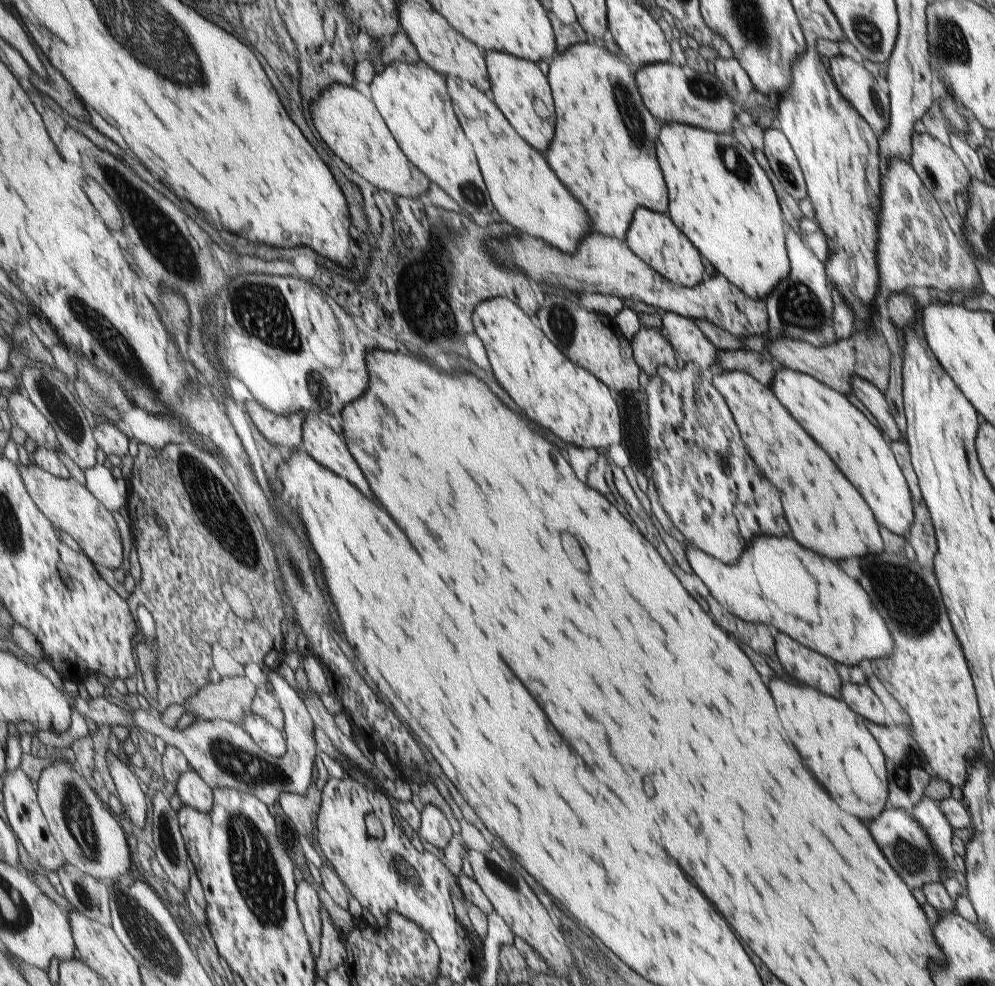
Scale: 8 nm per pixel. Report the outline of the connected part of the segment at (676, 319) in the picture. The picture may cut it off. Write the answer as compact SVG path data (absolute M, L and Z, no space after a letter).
M661 312L664 338L672 344L678 366L694 363L705 372L712 372L717 360L718 348L702 332L695 321L676 313Z

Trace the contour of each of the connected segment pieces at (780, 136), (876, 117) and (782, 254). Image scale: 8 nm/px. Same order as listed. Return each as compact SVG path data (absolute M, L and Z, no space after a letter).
M779 129L763 131L764 152L784 190L797 201L807 197L807 186L801 166L786 135Z
M838 55L830 59L830 68L833 72L833 80L840 94L846 102L860 114L874 130L880 140L881 134L890 124L890 98L878 85L873 74L869 74L864 65L861 65L849 57Z
M668 123L661 125L657 141L657 159L664 172L665 183L668 185L669 205L666 214L678 230L688 237L698 252L714 266L716 272L742 289L746 296L765 299L777 288L781 280L790 276L791 266L786 236L792 230L765 169L758 166L752 152L746 150L742 144L738 144L734 135L729 132L720 134L690 125Z

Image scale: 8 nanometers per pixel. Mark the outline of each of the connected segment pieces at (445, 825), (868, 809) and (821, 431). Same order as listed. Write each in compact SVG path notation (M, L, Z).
M424 805L421 811L419 835L438 848L446 848L452 838L453 828L444 813L432 805Z
M772 680L770 692L788 738L800 756L806 756L806 764L814 768L814 776L818 776L818 780L830 788L830 796L834 796L834 800L842 800L842 808L846 808L846 812L852 816L862 816L862 820L874 820L880 816L888 804L887 766L878 742L864 726L864 718L856 716L842 699L838 700L812 687L796 686L786 680Z
M778 367L771 388L780 404L824 448L824 452L858 490L874 512L878 524L906 537L915 519L911 492L888 442L876 426L860 410L856 410L846 396L809 374Z

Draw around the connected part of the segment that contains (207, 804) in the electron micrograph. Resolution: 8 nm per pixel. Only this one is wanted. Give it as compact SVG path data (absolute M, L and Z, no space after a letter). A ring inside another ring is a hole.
M188 770L176 784L177 795L171 796L174 808L180 812L184 806L193 806L205 813L215 809L215 790L196 770Z

